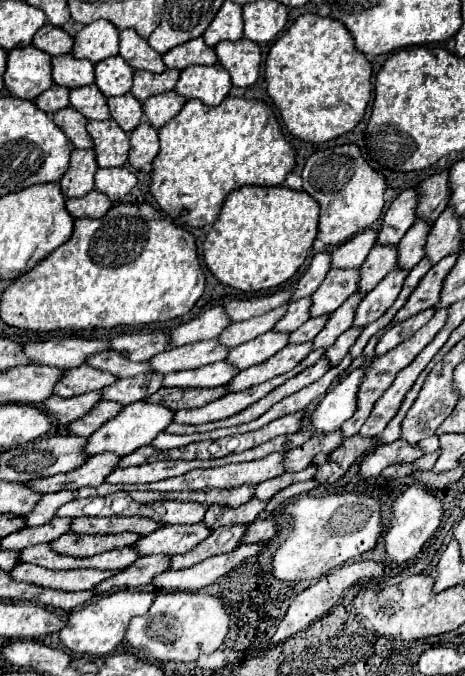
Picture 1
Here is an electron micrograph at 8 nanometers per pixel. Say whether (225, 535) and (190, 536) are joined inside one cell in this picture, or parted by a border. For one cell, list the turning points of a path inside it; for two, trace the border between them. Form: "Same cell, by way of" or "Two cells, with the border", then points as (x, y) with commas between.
Two cells, with the border (173, 557), (189, 552), (200, 544), (202, 540), (208, 538), (213, 531)

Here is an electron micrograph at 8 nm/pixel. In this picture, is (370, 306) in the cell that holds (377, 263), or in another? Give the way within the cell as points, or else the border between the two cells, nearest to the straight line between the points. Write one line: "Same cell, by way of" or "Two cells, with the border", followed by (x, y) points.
Two cells, with the border (366, 293), (375, 290), (378, 287), (378, 284), (380, 284), (380, 282), (392, 270), (394, 270), (394, 268), (397, 267)

